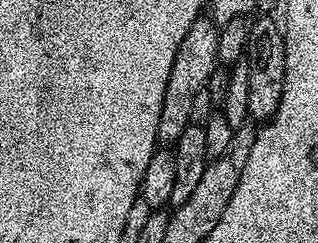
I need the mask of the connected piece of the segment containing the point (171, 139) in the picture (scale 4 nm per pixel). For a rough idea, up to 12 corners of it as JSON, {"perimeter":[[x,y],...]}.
{"perimeter":[[214,20],[181,38],[161,106],[158,143],[173,146],[219,64]]}

